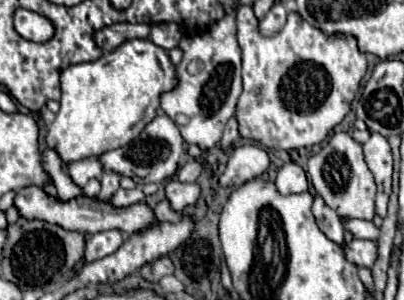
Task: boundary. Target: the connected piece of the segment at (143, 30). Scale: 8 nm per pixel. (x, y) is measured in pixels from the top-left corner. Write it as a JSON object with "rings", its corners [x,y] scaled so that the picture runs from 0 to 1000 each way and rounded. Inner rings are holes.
{"rings":[[[300,73],[280,80],[275,93],[255,93],[235,113],[235,140],[255,160],[255,173],[280,173],[295,160],[304,140],[329,133],[329,127],[369,127],[374,87],[369,80],[324,80],[324,73]]]}

